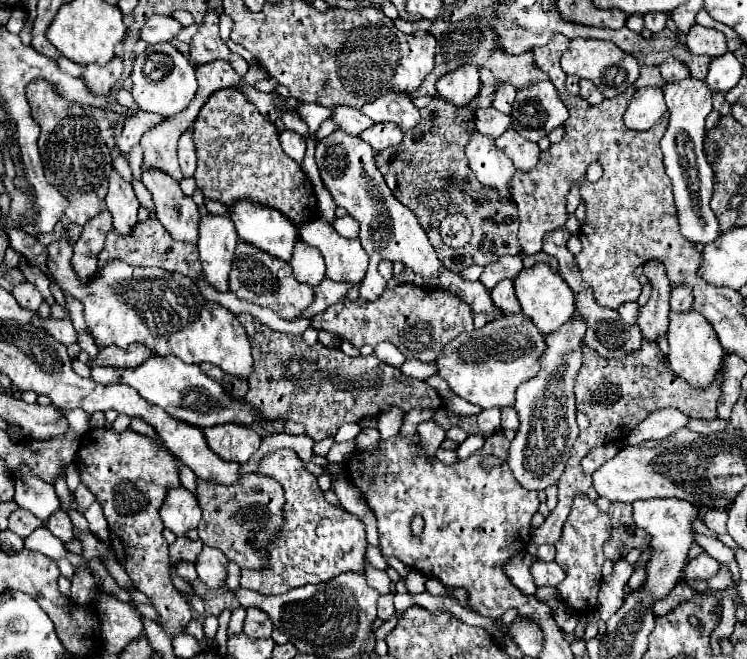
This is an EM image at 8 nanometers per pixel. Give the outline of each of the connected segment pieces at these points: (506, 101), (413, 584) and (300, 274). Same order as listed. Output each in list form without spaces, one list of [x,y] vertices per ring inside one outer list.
[[[503,81],[503,83],[497,83],[497,89],[493,93],[493,107],[501,113],[511,113],[511,105],[515,101],[515,95],[517,95],[517,87],[513,87],[511,83]]]
[[[411,571],[411,573],[405,577],[408,593],[424,592],[425,581],[427,581],[427,577],[425,577],[425,575],[421,575],[421,571]]]
[[[303,241],[295,243],[291,267],[293,267],[295,279],[311,287],[317,287],[317,283],[321,283],[321,279],[325,277],[325,265],[323,265],[321,253],[315,247],[305,245]]]

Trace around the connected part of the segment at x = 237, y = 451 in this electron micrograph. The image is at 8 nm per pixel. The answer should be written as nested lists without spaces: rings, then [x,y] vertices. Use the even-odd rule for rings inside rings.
[[[225,423],[213,425],[203,431],[209,447],[225,461],[245,463],[259,449],[261,437],[251,425],[241,423]]]

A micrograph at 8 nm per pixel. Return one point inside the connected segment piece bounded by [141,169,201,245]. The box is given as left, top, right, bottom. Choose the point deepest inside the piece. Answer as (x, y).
(178, 214)

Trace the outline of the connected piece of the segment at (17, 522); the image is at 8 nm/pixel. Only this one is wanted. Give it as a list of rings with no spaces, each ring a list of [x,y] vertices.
[[[17,509],[13,511],[13,515],[9,515],[9,529],[19,537],[27,537],[37,527],[43,527],[43,523],[37,521],[35,515],[25,509]]]

